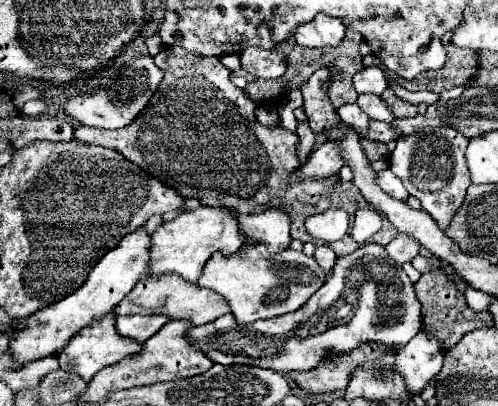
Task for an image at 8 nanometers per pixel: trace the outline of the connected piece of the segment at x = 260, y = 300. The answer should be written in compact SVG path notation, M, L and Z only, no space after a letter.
M244 236L242 242L242 248L230 256L222 252L214 254L198 278L198 286L210 288L228 300L232 314L242 326L260 318L274 318L298 310L324 284L324 272L312 256L292 248L272 254L266 244L252 244Z

